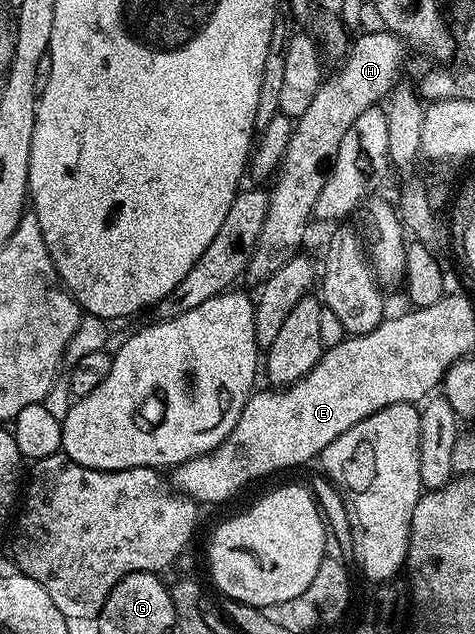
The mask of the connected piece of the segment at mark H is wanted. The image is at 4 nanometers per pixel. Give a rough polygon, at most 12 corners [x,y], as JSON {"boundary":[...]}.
{"boundary":[[360,32],[294,122],[247,264],[300,252],[345,131],[400,80],[404,42]]}

